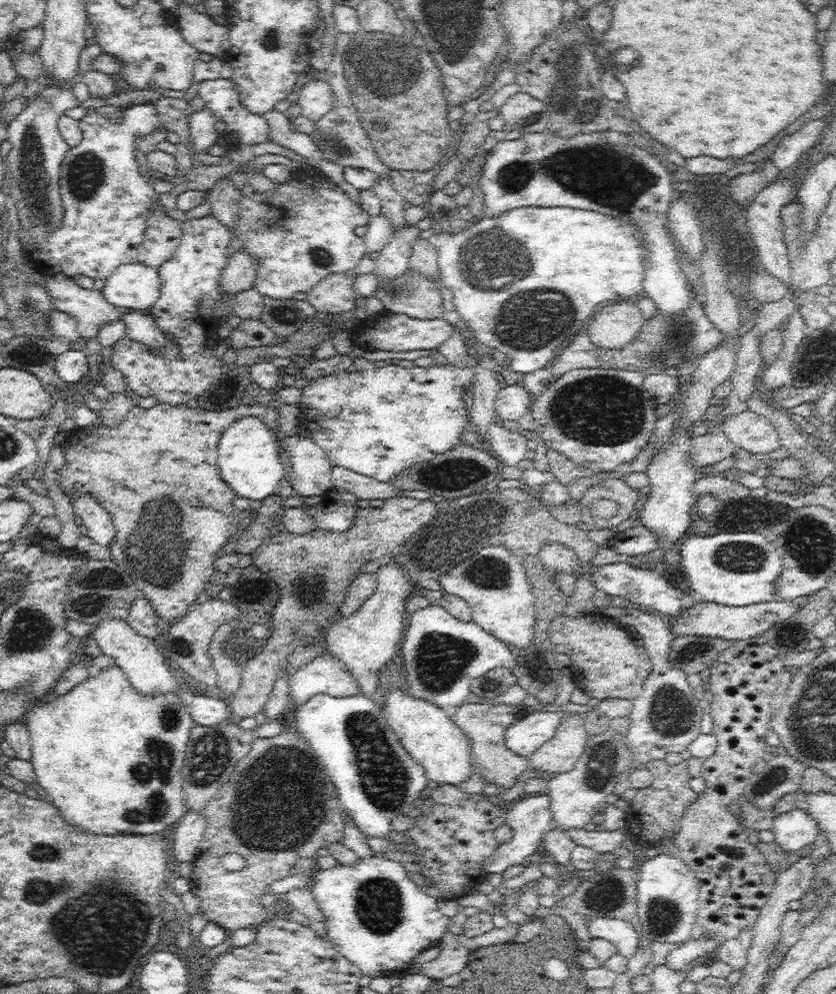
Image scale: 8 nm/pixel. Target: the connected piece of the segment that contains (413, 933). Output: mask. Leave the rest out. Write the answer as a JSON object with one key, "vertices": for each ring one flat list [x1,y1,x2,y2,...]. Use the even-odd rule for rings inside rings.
{"vertices":[[377,855,366,860,358,857,356,864,338,862,334,868,312,871,310,889,324,918,327,938,363,975,372,978,406,976,406,964,423,950,437,946,450,923,450,918,438,909,438,899,423,892,408,877,408,871,404,869,402,862,403,859,399,857]]}

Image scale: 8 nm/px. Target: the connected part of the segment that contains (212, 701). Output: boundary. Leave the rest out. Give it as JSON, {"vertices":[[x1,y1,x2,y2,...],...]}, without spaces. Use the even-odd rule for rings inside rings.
{"vertices":[[192,695,187,700,188,711,198,725,216,726,230,717,227,700,206,695]]}

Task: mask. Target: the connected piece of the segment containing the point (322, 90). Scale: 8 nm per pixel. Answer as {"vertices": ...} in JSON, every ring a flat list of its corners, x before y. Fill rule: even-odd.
{"vertices":[[325,79,310,80,298,94,301,115,313,122,318,122,333,108,334,94]]}

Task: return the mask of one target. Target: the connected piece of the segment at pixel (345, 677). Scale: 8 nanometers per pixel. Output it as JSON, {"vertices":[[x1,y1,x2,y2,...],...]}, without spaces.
{"vertices":[[328,650,318,654,314,660,302,665,302,668,290,677,290,706,287,718,292,710,312,696,328,694,334,697,346,697,358,694,359,686,354,676,346,671,346,665]]}

